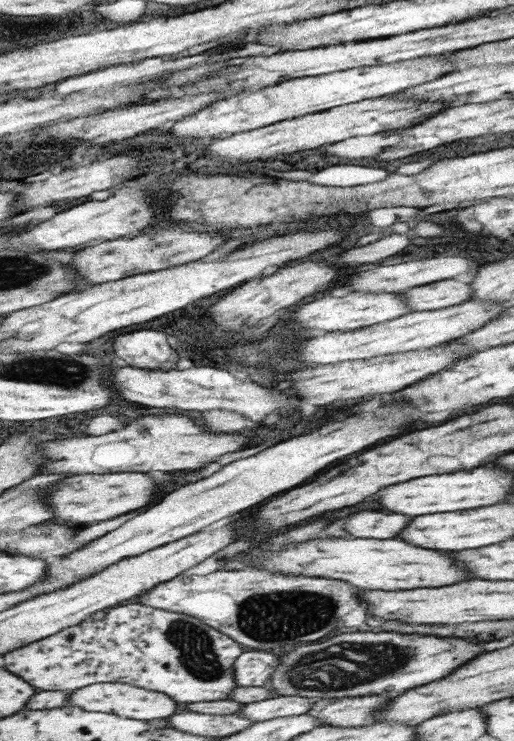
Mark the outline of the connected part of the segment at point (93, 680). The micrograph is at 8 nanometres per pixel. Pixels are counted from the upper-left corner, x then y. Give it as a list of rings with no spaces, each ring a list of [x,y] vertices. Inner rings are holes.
[[[135,603],[111,608],[104,620],[91,617],[61,633],[13,650],[5,654],[3,666],[43,691],[75,691],[97,683],[112,682],[159,690],[177,702],[200,703],[225,700],[231,696],[238,686],[235,662],[246,651],[246,646],[239,644],[231,635],[206,625],[199,618]]]

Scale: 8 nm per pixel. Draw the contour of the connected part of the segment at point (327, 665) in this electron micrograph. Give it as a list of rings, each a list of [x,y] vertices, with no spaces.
[[[399,632],[341,633],[321,642],[302,644],[282,658],[268,686],[279,696],[341,699],[383,693],[399,694],[441,680],[485,654],[483,642]]]

